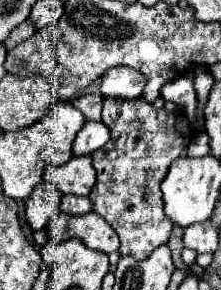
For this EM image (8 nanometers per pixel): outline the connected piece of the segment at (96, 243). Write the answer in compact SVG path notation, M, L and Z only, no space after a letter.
M59 212L47 226L47 236L51 244L79 238L87 248L105 254L119 252L119 238L115 230L95 212L85 216L65 216Z

